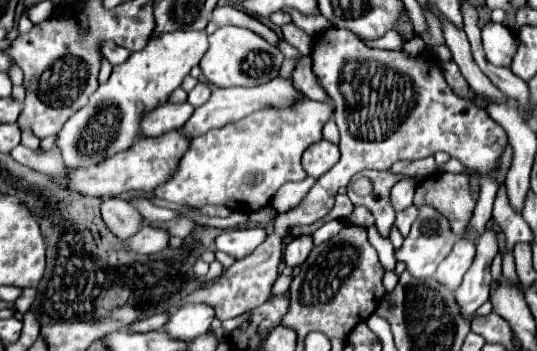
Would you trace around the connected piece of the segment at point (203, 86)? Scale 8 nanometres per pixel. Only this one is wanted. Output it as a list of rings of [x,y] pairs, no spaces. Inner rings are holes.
[[[199,81],[199,83],[195,85],[195,89],[189,93],[189,99],[187,99],[187,101],[189,101],[193,107],[201,107],[203,103],[209,101],[209,97],[211,97],[211,87],[209,87],[209,83]]]

